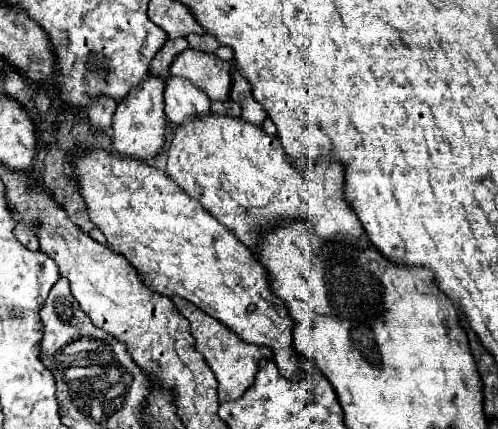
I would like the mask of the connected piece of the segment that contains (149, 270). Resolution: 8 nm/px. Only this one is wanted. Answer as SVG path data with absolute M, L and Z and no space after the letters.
M103 150L75 158L75 176L79 180L79 190L89 206L89 218L97 224L97 228L101 228L109 248L123 254L155 292L163 296L181 296L193 302L205 314L233 330L243 342L267 346L273 352L281 350L281 358L277 358L279 372L293 382L305 378L307 360L293 348L293 318L283 306L283 300L275 298L267 268L261 266L257 256L247 246L243 246L235 234L231 234L231 230L217 222L195 198L187 196L163 170L141 160L107 154Z

